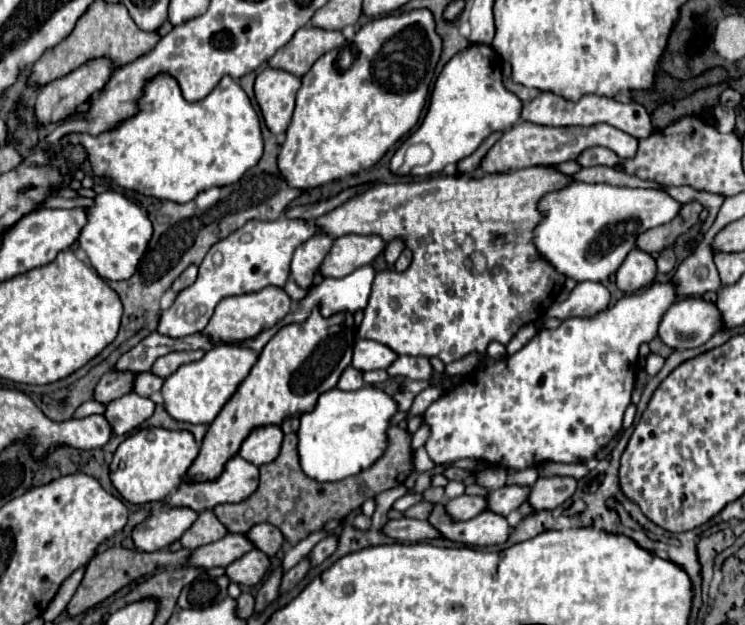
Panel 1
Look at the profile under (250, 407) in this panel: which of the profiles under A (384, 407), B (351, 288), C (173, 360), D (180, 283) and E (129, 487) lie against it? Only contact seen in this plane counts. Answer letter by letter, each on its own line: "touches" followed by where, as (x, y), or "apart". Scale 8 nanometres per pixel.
A: touches (316, 401)
B: touches (305, 320)
C: apart
D: apart
E: touches (192, 463)

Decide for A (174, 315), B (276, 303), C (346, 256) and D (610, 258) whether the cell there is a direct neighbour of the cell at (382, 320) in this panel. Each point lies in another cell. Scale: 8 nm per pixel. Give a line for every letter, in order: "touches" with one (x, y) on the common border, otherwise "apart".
A: touches (318, 226)
B: apart
C: touches (362, 234)
D: touches (538, 224)

